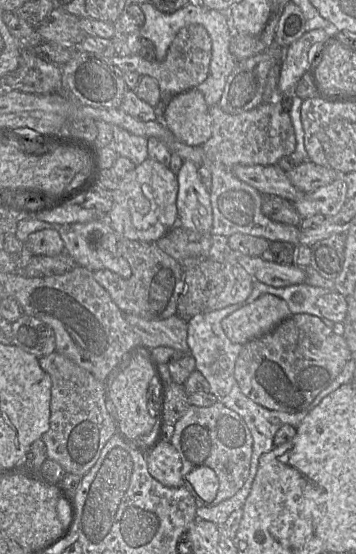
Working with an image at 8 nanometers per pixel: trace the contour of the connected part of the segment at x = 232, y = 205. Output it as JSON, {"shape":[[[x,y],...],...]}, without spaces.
{"shape":[[[266,102],[252,110],[237,115],[225,113],[218,104],[211,107],[213,130],[211,137],[201,146],[203,150],[203,163],[211,171],[212,186],[210,200],[213,213],[211,234],[214,236],[229,237],[234,233],[245,233],[252,236],[263,237],[270,242],[283,241],[293,245],[300,245],[299,226],[275,222],[262,212],[263,195],[255,188],[239,180],[233,173],[235,165],[276,165],[284,156],[295,152],[296,138],[289,112],[286,112],[280,102]]]}

